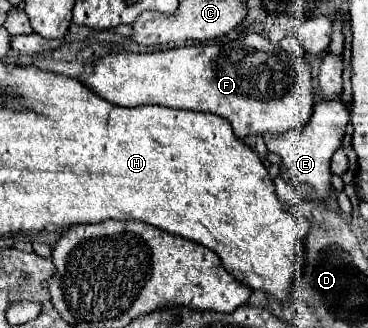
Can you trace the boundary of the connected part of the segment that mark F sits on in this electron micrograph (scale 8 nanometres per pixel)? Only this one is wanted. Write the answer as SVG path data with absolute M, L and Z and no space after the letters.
M250 33L238 41L224 43L224 45L192 45L192 47L176 47L156 53L106 55L98 59L92 67L94 73L88 79L84 79L84 83L96 95L100 95L102 99L114 105L138 107L138 105L154 103L174 109L214 113L230 121L234 135L238 139L244 139L246 135L286 133L292 129L300 129L310 121L312 107L314 107L314 85L308 69L310 67L308 59L282 51L278 45L272 45L260 33Z

